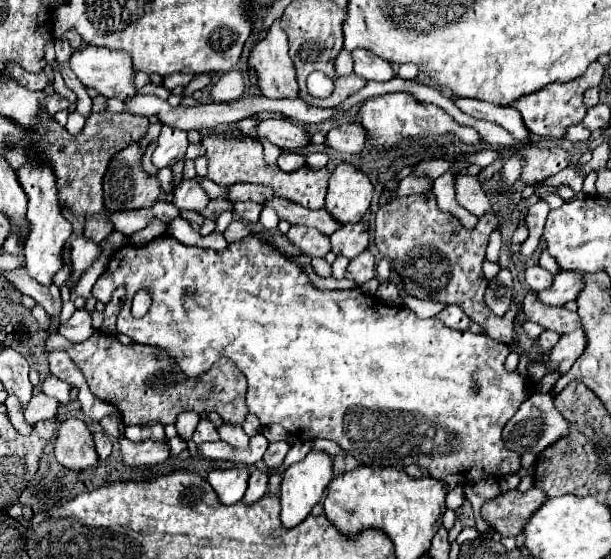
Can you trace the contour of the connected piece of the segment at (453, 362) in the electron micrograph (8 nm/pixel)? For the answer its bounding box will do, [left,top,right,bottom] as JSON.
[93,234,533,484]

